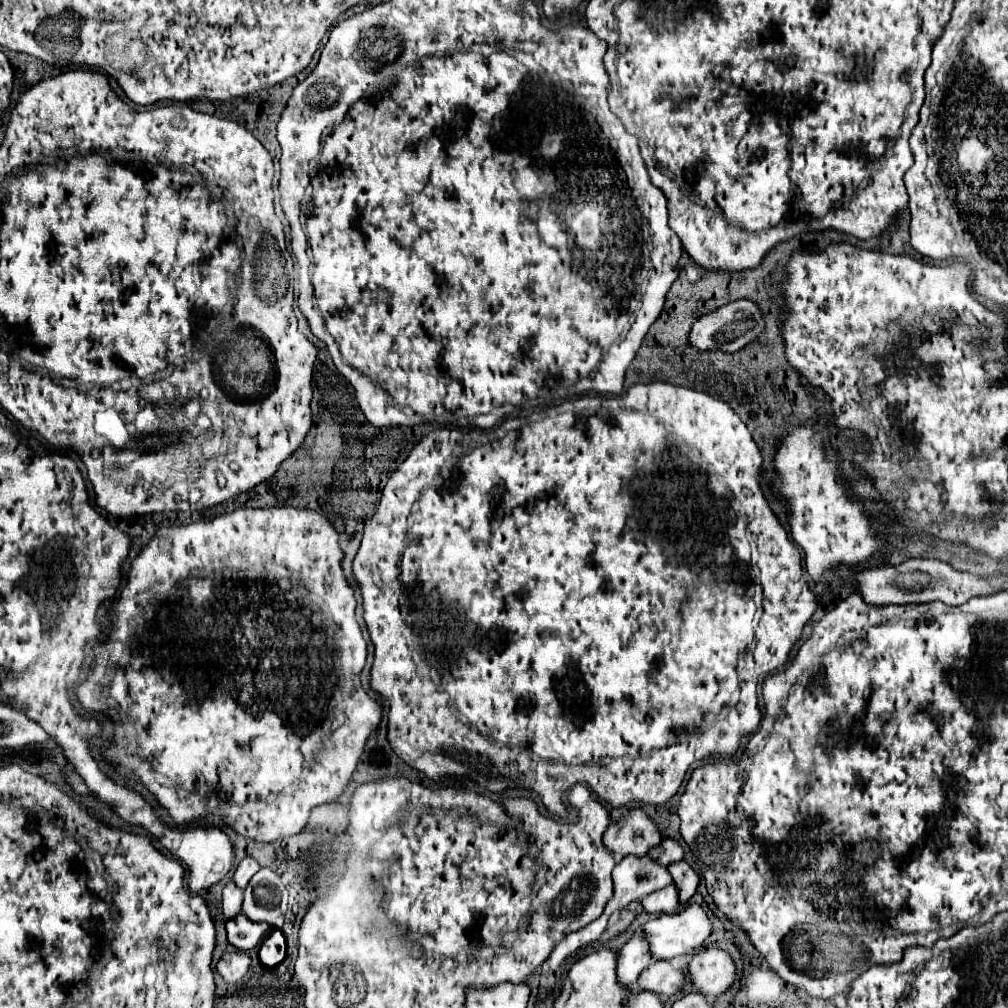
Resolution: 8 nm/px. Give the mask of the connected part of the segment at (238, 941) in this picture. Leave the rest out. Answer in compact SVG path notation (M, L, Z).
M242 913L236 915L234 919L226 921L226 931L228 931L228 941L230 945L234 945L236 949L242 951L250 951L254 949L262 937L270 931L268 923L256 923L250 921L248 917L244 917Z

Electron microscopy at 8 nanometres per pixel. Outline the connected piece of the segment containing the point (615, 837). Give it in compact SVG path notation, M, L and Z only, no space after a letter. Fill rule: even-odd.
M644 809L626 811L616 823L610 823L604 833L604 845L616 855L628 853L646 855L650 847L660 843L662 835L654 819Z

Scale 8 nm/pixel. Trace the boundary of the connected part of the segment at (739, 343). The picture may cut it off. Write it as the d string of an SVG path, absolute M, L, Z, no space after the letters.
M740 299L740 301L732 301L732 303L716 309L710 315L700 317L692 325L690 343L698 349L722 349L722 351L734 353L734 351L742 349L744 345L748 345L750 341L754 341L762 331L764 331L764 317L762 317L760 307L754 301Z

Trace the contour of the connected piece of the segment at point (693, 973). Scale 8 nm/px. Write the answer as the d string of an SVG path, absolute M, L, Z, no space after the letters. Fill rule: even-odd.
M706 947L698 951L692 957L688 971L698 991L710 999L726 993L736 981L736 965L732 955L718 947Z

